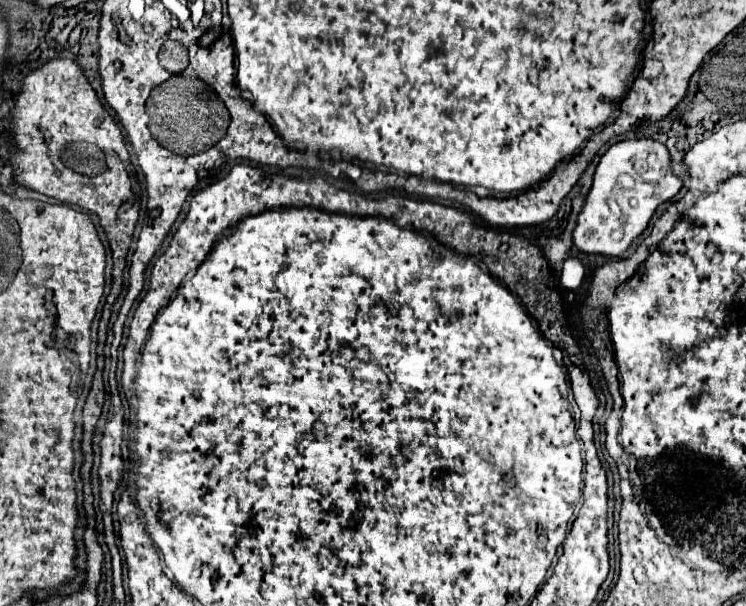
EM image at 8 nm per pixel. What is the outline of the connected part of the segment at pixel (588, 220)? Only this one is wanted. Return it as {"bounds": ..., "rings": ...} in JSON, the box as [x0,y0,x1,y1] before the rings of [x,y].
{"bounds":[574,140,682,256],"rings":[[[624,140],[600,158],[592,190],[578,216],[574,246],[586,254],[620,256],[644,232],[656,208],[676,196],[682,188],[678,176],[670,172],[670,154],[664,144],[644,140]]]}

